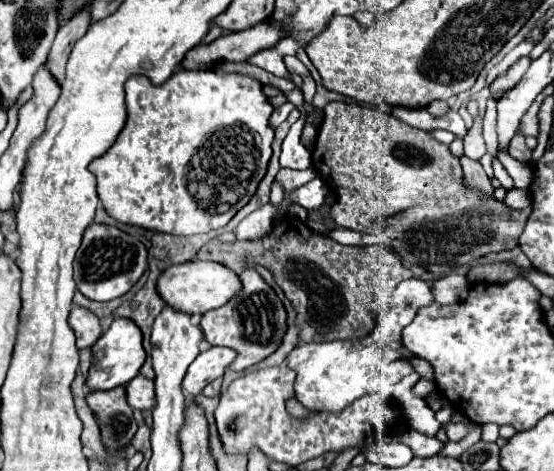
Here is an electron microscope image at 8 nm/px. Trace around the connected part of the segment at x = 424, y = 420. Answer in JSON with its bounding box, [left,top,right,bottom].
[395,373,441,437]

